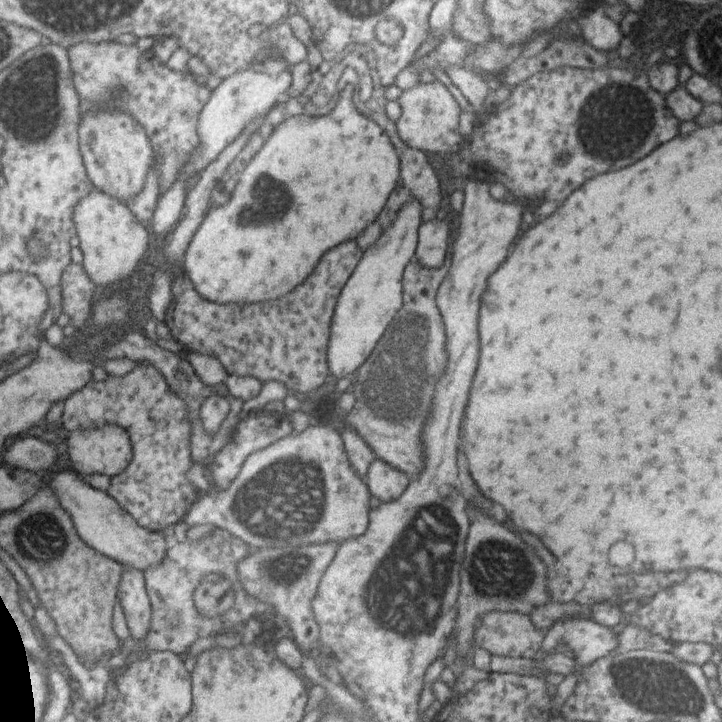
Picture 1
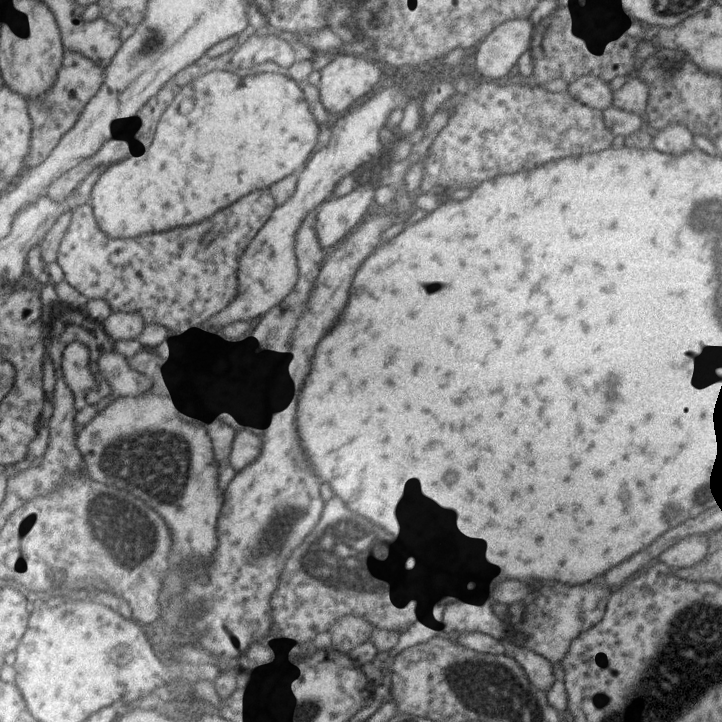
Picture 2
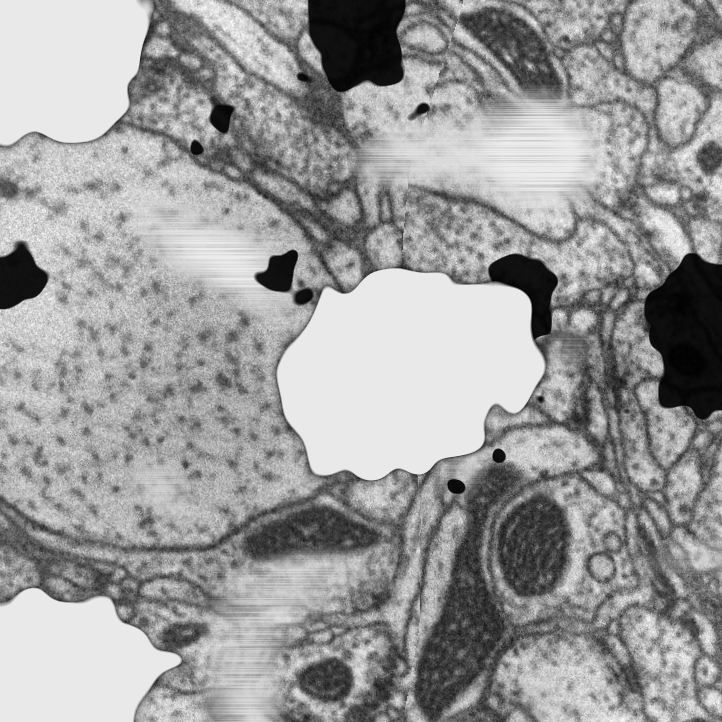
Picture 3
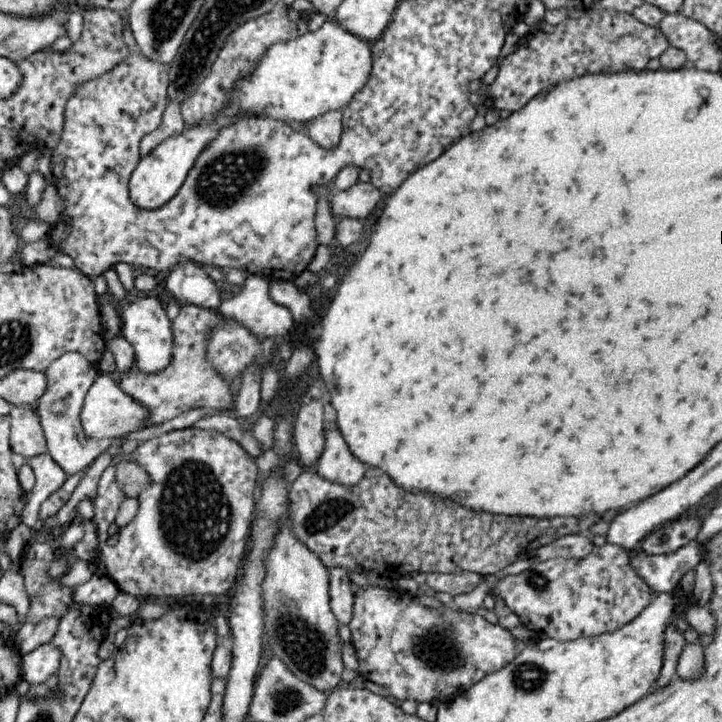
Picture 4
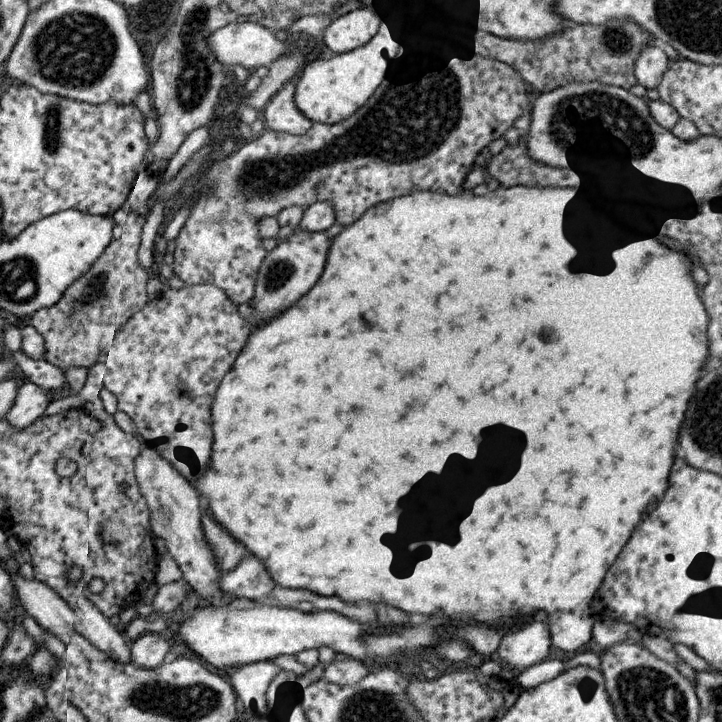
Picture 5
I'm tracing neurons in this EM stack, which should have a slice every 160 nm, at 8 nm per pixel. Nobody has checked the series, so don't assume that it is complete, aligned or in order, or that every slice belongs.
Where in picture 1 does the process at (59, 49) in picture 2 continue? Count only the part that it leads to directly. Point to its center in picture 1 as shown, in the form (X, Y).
(115, 149)

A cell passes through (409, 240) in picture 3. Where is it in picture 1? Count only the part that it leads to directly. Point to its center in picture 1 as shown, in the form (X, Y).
(284, 341)

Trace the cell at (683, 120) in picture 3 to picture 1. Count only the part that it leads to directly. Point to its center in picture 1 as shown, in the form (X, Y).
(114, 243)

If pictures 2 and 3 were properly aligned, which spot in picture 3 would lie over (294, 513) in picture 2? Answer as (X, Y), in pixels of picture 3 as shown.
(355, 493)

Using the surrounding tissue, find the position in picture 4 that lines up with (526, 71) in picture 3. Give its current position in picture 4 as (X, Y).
(164, 36)

